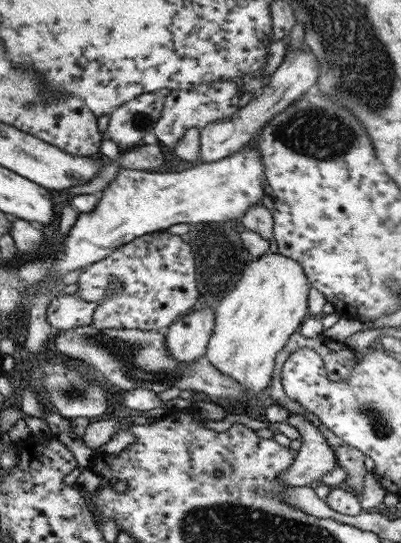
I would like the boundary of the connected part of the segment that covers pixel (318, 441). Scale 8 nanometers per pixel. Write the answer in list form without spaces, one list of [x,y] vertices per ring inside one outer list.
[[[291,412],[286,421],[295,426],[301,436],[301,447],[295,452],[293,463],[279,473],[279,482],[287,487],[298,487],[321,480],[322,476],[337,468],[337,458],[325,436],[305,416]]]

